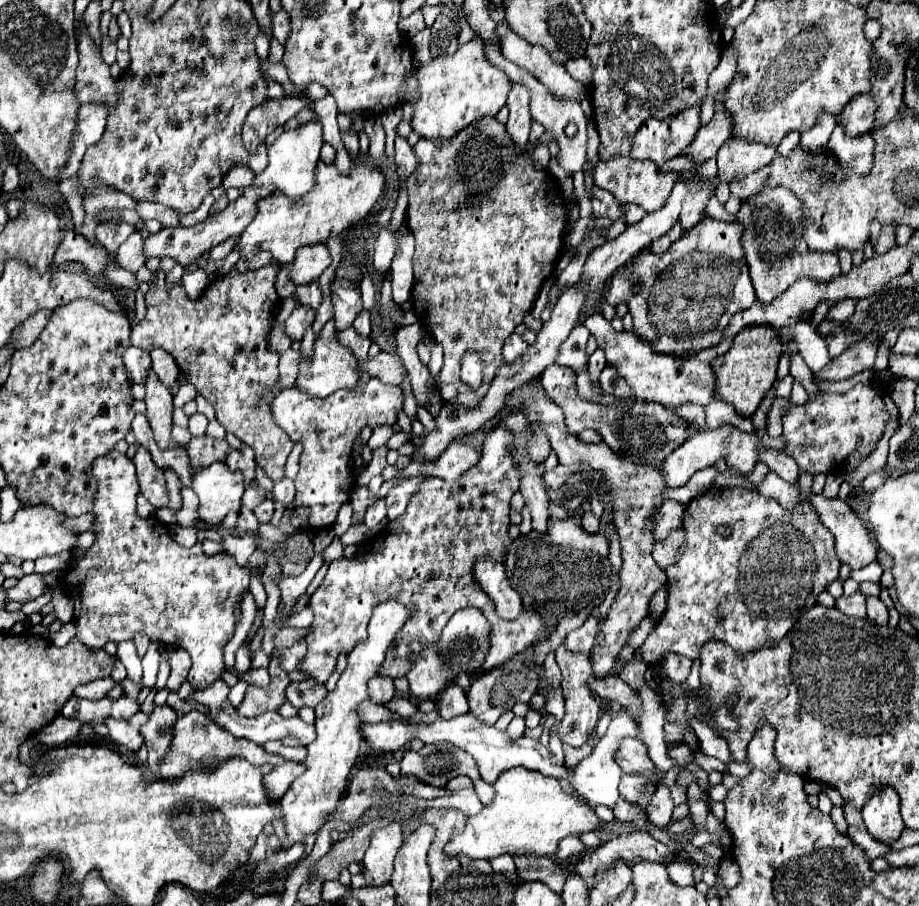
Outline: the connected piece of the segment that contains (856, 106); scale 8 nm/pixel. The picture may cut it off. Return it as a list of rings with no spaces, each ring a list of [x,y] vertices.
[[[870,92],[858,94],[858,98],[852,98],[852,102],[848,102],[848,106],[842,110],[838,122],[844,124],[846,136],[856,138],[870,132],[874,124],[874,112],[876,112],[876,102],[872,94]]]

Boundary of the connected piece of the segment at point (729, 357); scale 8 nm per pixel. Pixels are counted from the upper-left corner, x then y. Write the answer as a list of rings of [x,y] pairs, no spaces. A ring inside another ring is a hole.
[[[762,324],[762,326],[748,326],[740,330],[732,342],[732,348],[710,362],[716,378],[714,396],[732,404],[738,414],[746,418],[752,416],[776,380],[778,360],[782,354],[782,350],[770,350],[776,344],[780,344],[780,336],[772,326]]]

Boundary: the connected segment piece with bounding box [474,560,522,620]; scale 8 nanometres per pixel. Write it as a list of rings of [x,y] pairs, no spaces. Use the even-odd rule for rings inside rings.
[[[478,560],[474,566],[474,578],[482,590],[494,600],[496,612],[502,620],[516,620],[522,612],[522,598],[510,586],[504,566],[490,560]]]

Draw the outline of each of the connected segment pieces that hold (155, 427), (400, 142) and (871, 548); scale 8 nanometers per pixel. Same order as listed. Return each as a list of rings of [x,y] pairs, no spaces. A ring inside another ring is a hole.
[[[150,372],[144,402],[146,402],[146,416],[148,416],[158,448],[162,450],[170,448],[174,444],[170,436],[172,434],[172,410],[174,410],[172,394],[154,372]]]
[[[396,136],[396,156],[394,156],[394,162],[396,162],[396,172],[398,172],[398,180],[396,182],[398,182],[398,188],[400,188],[400,184],[416,170],[416,166],[420,166],[420,160],[416,158],[412,146],[402,136]]]
[[[810,494],[808,500],[822,524],[834,534],[840,562],[846,562],[852,570],[856,570],[876,560],[878,548],[866,524],[852,512],[852,508],[844,500],[828,500],[822,494]]]

